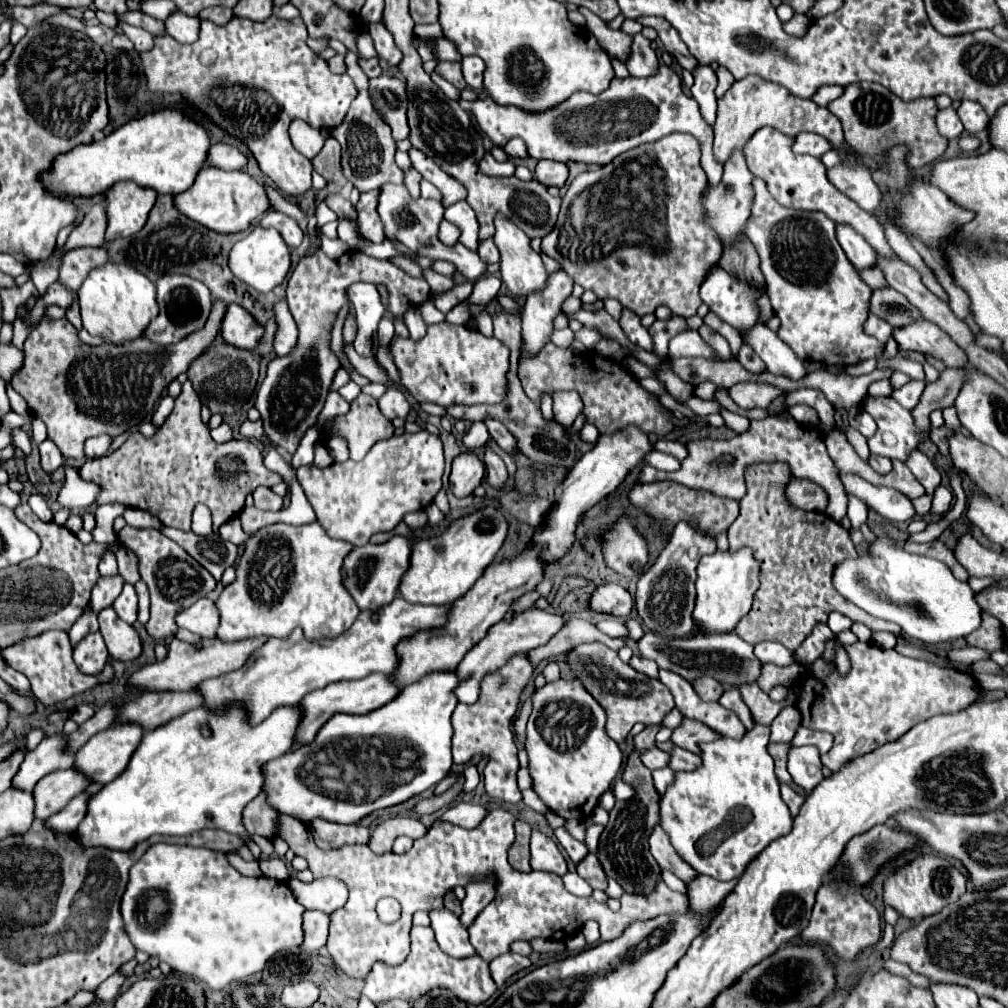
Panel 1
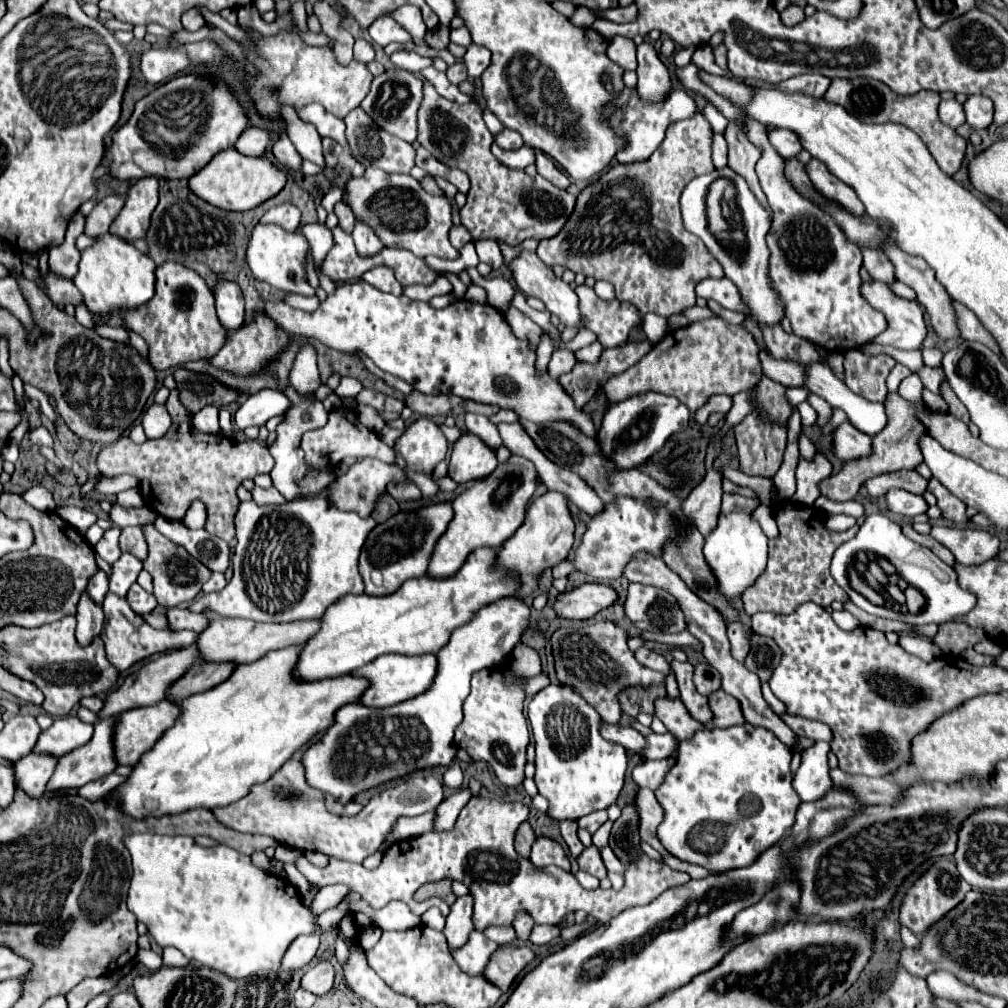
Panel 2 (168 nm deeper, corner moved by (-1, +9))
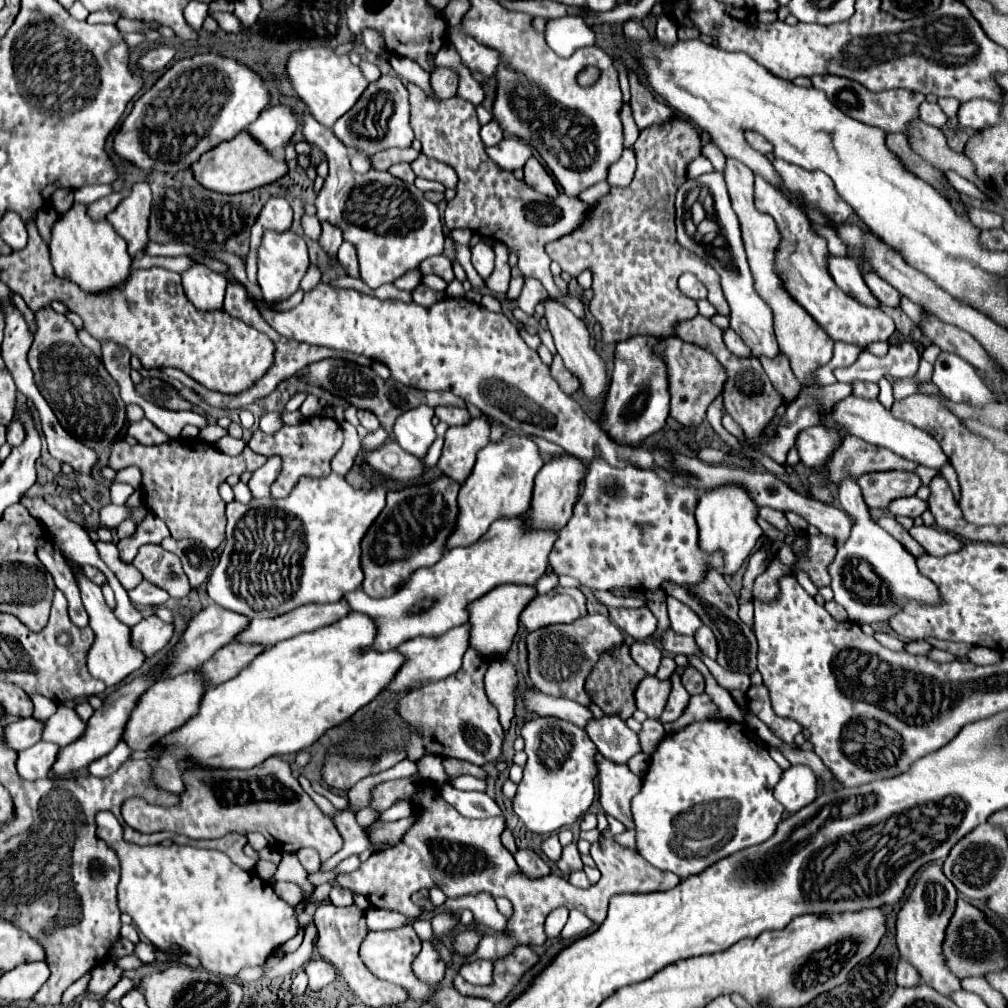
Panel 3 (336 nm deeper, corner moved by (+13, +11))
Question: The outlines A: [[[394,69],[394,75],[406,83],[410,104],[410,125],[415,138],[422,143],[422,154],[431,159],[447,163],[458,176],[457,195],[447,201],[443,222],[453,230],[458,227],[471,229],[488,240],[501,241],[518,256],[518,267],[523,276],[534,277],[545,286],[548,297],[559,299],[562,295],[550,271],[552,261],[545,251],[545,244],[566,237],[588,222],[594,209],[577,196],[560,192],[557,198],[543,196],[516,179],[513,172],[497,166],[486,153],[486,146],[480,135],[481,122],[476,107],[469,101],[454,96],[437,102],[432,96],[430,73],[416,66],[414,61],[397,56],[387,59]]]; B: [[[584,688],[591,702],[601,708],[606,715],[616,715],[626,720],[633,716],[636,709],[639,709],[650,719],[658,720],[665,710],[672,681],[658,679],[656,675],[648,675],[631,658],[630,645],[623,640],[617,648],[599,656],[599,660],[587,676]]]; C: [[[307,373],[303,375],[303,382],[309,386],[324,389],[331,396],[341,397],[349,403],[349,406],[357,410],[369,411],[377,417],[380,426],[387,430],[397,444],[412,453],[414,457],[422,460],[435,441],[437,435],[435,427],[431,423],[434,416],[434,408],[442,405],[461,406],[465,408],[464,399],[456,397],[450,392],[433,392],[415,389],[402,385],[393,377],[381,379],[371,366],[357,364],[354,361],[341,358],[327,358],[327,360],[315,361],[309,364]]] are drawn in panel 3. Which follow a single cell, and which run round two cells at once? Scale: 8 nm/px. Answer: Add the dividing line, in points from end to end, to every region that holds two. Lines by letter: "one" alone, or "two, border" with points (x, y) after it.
A: two, border (406, 83), (416, 84), (427, 95), (432, 97)
B: two, border (647, 675), (634, 689), (633, 696), (637, 708)
C: two, border (433, 408), (424, 403), (409, 408), (394, 421), (391, 434)

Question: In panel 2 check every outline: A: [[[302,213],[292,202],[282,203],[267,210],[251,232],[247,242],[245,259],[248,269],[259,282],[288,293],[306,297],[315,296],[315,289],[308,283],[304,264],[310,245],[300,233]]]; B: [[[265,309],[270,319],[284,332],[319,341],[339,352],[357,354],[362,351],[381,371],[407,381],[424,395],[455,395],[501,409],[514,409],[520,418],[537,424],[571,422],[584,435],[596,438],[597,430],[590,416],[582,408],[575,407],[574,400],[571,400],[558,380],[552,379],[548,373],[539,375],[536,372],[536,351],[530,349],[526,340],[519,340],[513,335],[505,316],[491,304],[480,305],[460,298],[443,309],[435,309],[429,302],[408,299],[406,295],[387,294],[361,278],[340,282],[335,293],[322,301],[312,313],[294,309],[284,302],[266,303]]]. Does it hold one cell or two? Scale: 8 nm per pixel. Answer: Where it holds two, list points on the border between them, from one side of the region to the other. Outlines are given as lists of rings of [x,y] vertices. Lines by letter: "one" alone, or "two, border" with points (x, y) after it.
A: two, border (260, 222), (278, 224), (284, 230), (291, 232), (298, 231)
B: one

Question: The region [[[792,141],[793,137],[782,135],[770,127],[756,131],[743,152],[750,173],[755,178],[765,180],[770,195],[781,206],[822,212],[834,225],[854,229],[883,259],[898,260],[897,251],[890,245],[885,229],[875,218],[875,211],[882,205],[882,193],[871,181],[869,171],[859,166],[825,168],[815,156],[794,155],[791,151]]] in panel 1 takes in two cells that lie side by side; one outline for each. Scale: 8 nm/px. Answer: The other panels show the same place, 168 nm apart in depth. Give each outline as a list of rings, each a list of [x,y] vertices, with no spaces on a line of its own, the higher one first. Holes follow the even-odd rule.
[[[770,127],[756,131],[749,143],[746,143],[743,152],[750,173],[755,178],[765,180],[770,195],[781,206],[822,212],[832,220],[834,225],[854,229],[858,235],[865,238],[870,246],[873,246],[877,255],[881,255],[883,259],[898,260],[897,251],[890,245],[885,229],[875,215],[861,210],[856,203],[851,203],[847,196],[834,189],[826,178],[827,168],[820,159],[809,155],[794,155],[794,152],[791,151],[792,141],[793,137],[782,135]]]
[[[834,166],[827,168],[826,178],[837,192],[847,196],[861,210],[875,215],[881,207],[882,193],[871,181],[870,173],[863,167]]]

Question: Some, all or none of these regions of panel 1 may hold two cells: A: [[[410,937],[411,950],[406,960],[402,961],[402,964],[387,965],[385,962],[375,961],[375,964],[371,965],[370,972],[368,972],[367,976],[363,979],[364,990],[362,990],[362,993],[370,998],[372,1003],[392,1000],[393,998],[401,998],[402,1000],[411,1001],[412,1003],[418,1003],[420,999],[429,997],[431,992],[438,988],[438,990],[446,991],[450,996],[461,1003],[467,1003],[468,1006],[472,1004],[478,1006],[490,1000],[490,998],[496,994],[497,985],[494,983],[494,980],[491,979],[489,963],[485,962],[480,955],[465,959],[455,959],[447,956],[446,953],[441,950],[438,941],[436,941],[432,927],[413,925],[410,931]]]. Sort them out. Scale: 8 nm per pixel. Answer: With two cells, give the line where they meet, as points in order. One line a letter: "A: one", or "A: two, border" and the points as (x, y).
A: one

